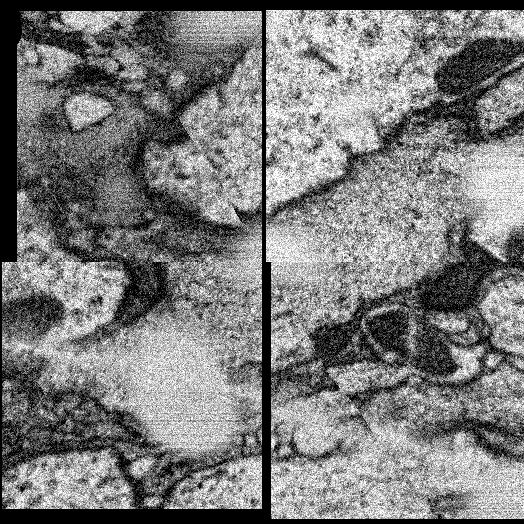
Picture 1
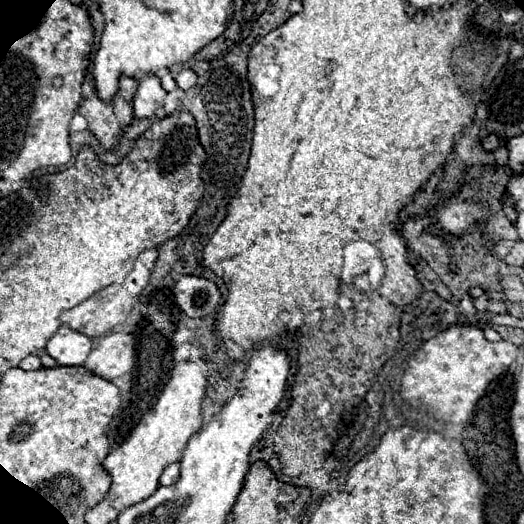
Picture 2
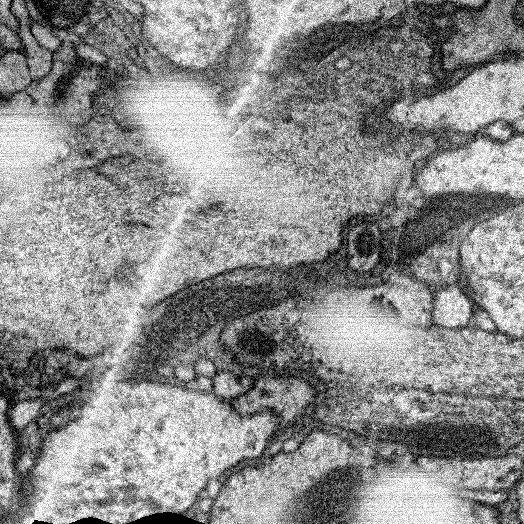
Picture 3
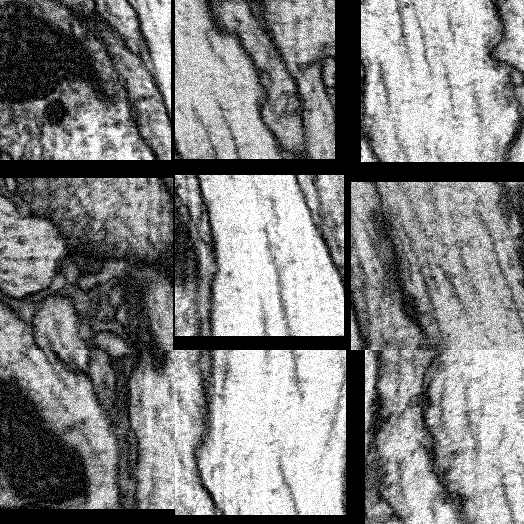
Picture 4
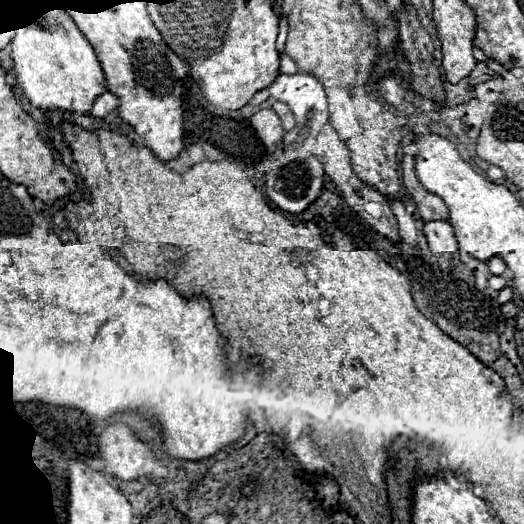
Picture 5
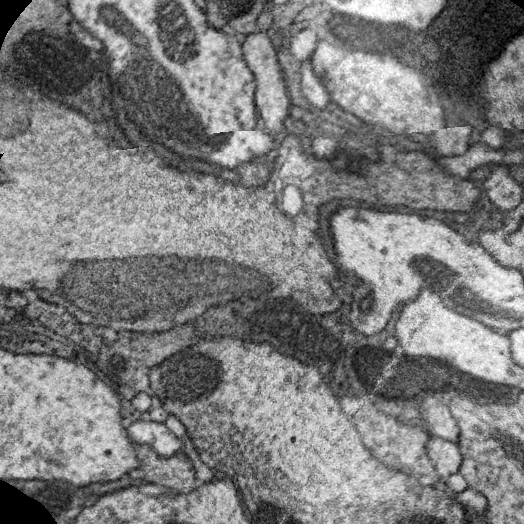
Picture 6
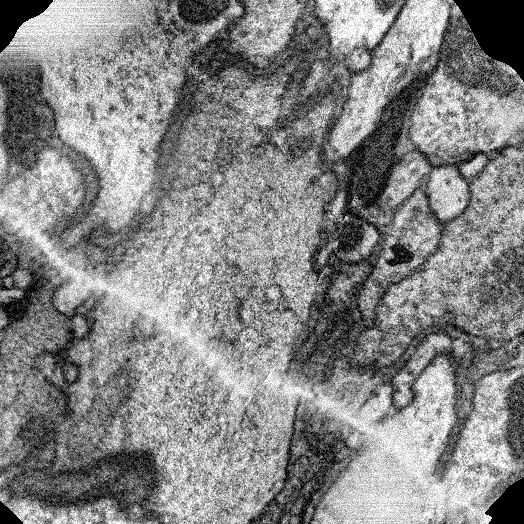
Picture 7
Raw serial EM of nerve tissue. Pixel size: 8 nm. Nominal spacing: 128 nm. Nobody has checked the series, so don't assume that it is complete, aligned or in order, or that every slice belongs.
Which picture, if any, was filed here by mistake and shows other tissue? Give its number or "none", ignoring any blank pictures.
4

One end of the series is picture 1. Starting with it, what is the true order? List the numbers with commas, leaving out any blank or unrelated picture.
1, 5, 7, 3, 2, 6

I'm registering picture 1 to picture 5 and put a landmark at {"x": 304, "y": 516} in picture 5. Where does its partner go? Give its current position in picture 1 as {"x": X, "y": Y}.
{"x": 111, "y": 177}

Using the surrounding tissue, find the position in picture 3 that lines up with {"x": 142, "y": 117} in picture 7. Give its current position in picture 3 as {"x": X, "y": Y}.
{"x": 308, "y": 20}

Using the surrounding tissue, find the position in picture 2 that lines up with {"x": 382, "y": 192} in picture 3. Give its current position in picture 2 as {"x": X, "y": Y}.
{"x": 211, "y": 336}

